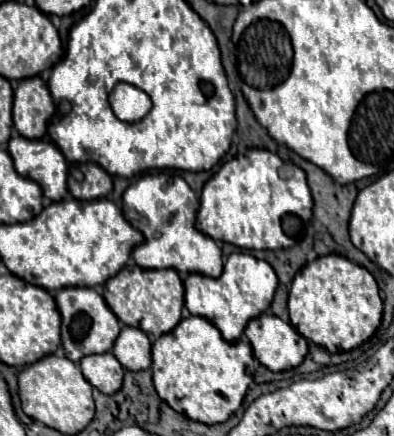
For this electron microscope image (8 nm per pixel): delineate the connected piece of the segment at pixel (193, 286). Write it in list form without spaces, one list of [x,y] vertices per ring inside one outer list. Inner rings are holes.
[[[233,253],[229,255],[221,277],[211,279],[199,273],[191,273],[185,279],[185,307],[191,315],[199,315],[211,321],[221,331],[225,341],[239,341],[245,325],[271,305],[275,287],[277,275],[267,261],[255,259],[249,253]]]

